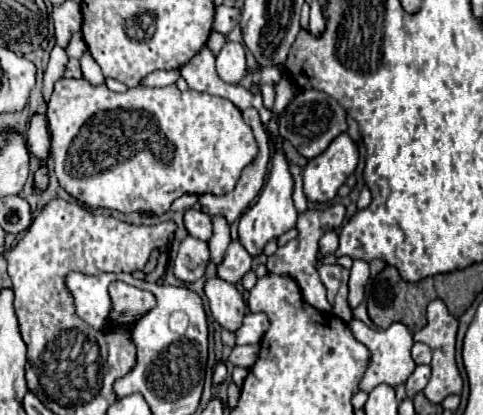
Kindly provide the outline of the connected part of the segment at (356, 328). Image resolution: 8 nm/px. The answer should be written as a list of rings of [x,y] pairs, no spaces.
[[[352,320],[350,330],[354,332],[356,340],[366,344],[366,348],[370,350],[370,364],[368,364],[368,368],[366,368],[362,380],[360,380],[360,390],[362,392],[370,392],[378,384],[390,384],[392,388],[396,388],[396,386],[400,386],[400,384],[404,384],[408,380],[408,376],[414,372],[416,364],[410,358],[410,348],[414,344],[412,332],[404,324],[396,322],[396,324],[388,326],[386,330],[372,330],[364,322]]]

